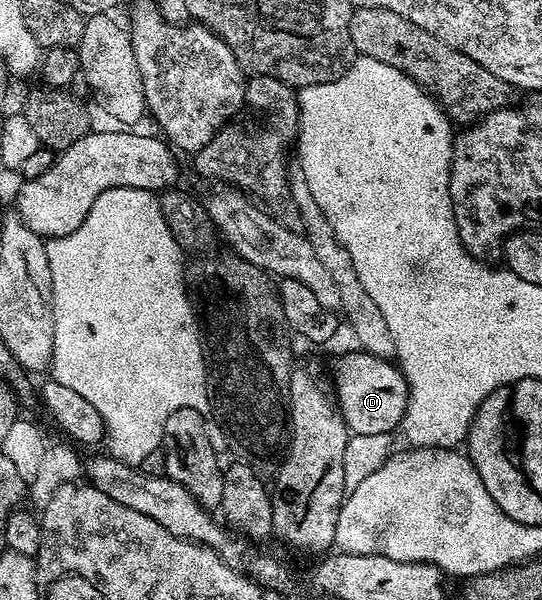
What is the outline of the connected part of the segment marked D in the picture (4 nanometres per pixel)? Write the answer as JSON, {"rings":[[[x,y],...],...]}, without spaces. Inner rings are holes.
{"rings":[[[353,349],[350,355],[341,355],[334,361],[333,371],[337,385],[334,385],[333,391],[338,411],[352,434],[389,435],[400,426],[409,403],[409,384],[398,366],[390,360]]]}

